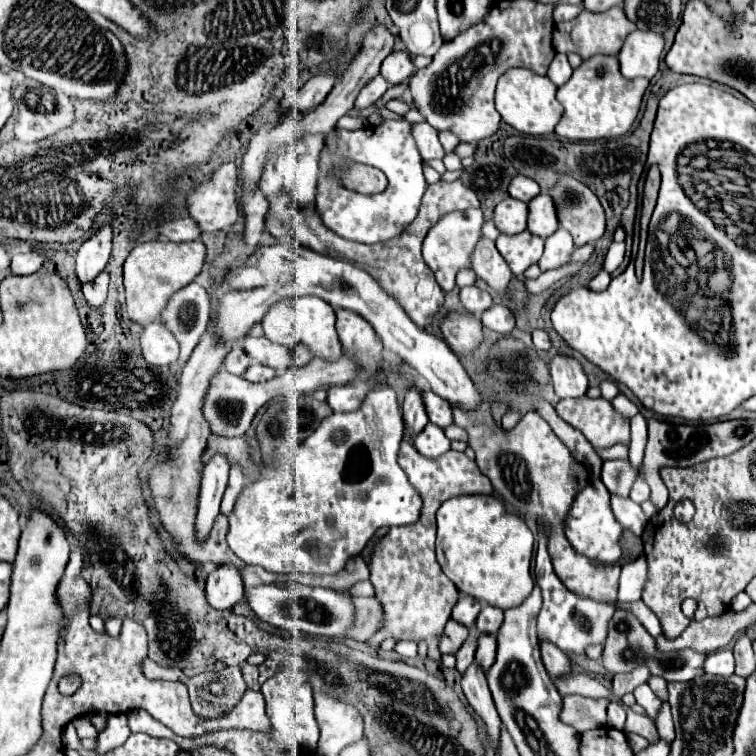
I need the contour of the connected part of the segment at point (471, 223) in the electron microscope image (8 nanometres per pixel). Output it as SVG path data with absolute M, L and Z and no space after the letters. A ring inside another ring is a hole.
M468 209L468 211L452 211L444 215L426 235L424 245L422 245L422 257L424 263L432 269L436 283L444 289L450 291L454 287L456 273L460 269L470 269L472 267L472 251L476 243L482 237L482 211L480 209Z

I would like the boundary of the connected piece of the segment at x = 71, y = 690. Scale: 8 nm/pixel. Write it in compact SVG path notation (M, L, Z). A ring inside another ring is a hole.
M66 675L60 679L58 689L62 695L69 696L74 694L80 686L81 679L78 675Z

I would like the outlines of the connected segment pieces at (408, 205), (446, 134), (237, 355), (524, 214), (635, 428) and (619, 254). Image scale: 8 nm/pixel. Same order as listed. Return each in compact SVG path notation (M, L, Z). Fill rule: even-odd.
M402 117L386 119L382 125L370 129L336 129L336 133L328 135L328 147L324 147L324 155L320 159L320 181L316 191L316 209L328 229L350 241L380 243L400 235L414 221L428 183L422 175L422 157L412 137L412 125L414 123ZM344 157L382 169L388 177L386 191L376 195L360 195L344 189L338 179Z
M442 131L440 133L440 143L442 143L442 147L444 147L446 153L452 153L456 149L456 145L460 143L460 139L452 131Z
M234 343L234 345L230 347L230 351L228 351L228 355L224 357L222 367L224 367L228 373L232 373L232 375L242 375L248 365L250 365L250 363L248 363L248 357L240 351L240 345Z
M512 197L504 199L494 211L494 223L498 231L506 235L526 231L526 221L528 221L528 205Z
M638 413L630 419L632 425L632 441L630 441L630 465L638 471L642 465L644 457L644 447L646 447L646 419Z
M612 243L604 259L604 269L608 273L614 273L622 261L624 261L624 243Z

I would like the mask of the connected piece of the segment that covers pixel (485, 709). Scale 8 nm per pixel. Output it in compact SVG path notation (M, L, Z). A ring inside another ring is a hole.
M472 663L466 669L466 673L462 675L462 689L464 689L464 695L466 695L468 703L470 703L470 707L486 723L492 741L498 743L498 737L500 737L500 717L498 717L498 711L494 707L490 689L488 689L486 671L478 663Z

